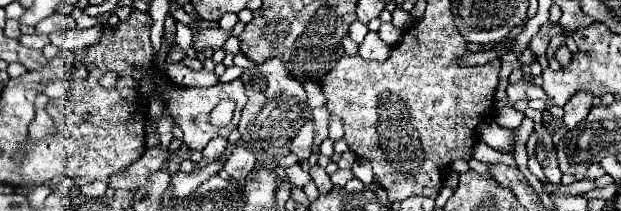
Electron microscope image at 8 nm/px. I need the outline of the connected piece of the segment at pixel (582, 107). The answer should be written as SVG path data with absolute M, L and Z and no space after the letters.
M579 89L577 95L573 95L567 103L565 103L565 115L563 115L563 123L565 127L573 129L581 119L585 119L585 115L589 113L589 107L593 105L593 93Z

